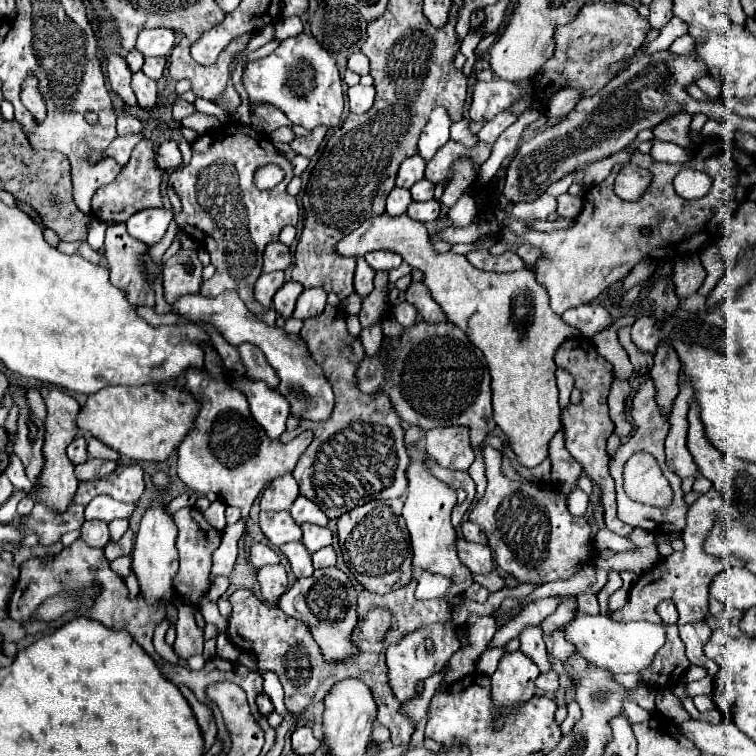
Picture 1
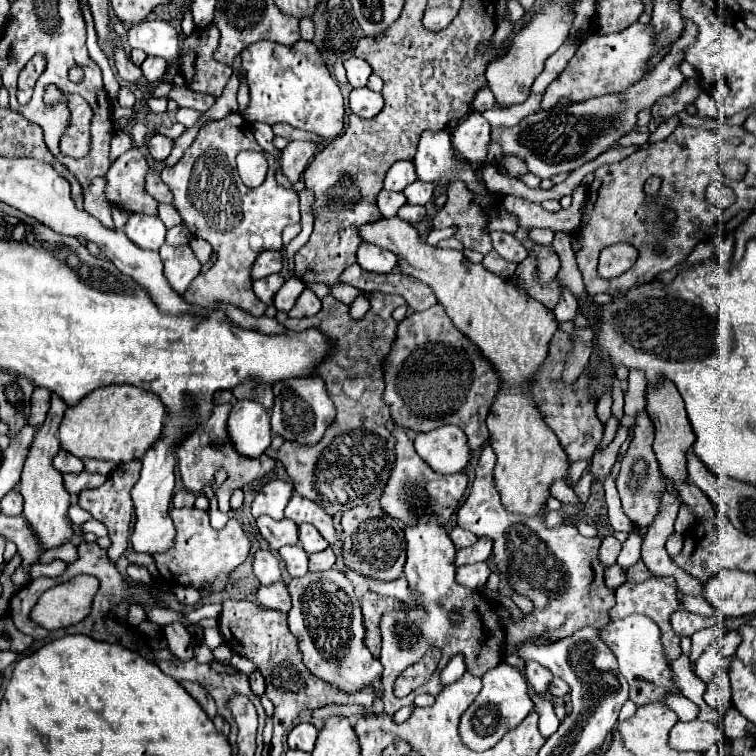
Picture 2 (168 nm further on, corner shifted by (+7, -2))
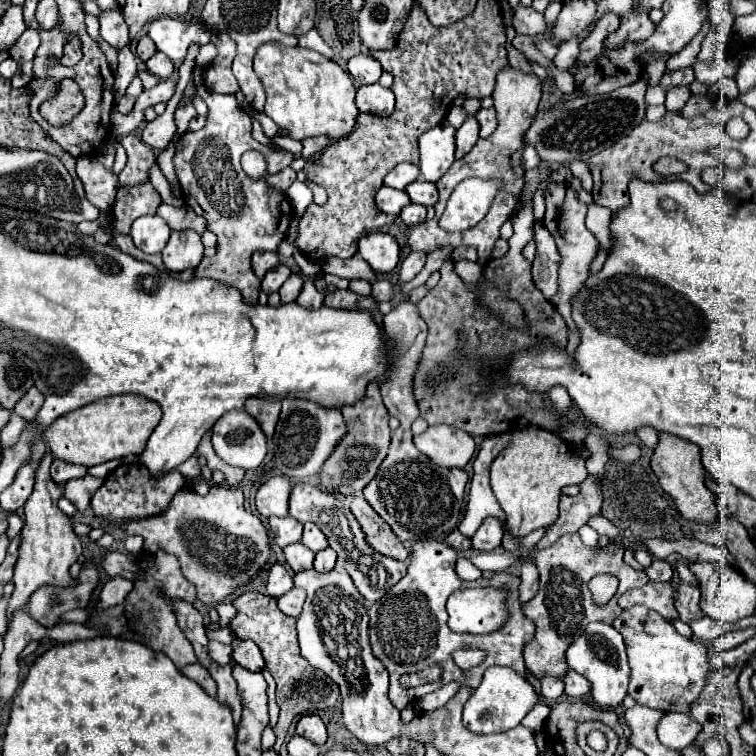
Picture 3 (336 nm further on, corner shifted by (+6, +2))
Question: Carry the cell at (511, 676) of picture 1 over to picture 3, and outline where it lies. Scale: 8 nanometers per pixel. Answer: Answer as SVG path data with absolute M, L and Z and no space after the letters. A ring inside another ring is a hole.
M493 666L485 672L481 686L467 700L465 710L463 710L463 722L469 730L481 732L481 734L507 732L521 724L521 720L531 712L537 700L539 698L533 686L525 678L515 674L515 670L505 668L505 666Z

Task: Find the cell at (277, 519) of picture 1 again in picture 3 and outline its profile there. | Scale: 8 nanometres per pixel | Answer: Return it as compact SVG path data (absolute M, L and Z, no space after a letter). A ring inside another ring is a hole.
M271 516L269 518L269 526L271 526L271 532L275 536L275 544L279 548L285 548L287 544L295 544L301 540L301 532L303 532L303 524L285 516L285 518L277 518L277 516Z

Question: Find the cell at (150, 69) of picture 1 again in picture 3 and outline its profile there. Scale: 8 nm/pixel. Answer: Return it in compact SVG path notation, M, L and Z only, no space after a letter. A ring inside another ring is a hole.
M157 52L153 58L149 58L147 62L147 70L151 72L151 74L155 74L157 78L161 78L161 80L165 80L165 78L169 78L171 74L173 74L173 62L167 58L167 56L163 56L161 52Z

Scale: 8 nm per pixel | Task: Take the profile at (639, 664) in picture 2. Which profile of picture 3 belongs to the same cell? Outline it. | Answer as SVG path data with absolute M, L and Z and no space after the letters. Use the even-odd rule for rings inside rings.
M645 606L627 608L613 626L621 632L627 646L631 669L627 694L637 704L655 710L689 712L689 706L703 692L711 672L705 642L681 636L671 622Z

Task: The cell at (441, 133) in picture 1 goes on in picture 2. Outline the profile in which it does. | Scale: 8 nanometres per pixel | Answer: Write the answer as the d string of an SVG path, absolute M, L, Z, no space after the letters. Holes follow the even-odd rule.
M426 130L420 136L418 152L414 156L416 176L438 186L446 186L454 180L464 181L477 194L489 195L487 188L476 179L468 162L456 158L450 146L450 134L446 130Z

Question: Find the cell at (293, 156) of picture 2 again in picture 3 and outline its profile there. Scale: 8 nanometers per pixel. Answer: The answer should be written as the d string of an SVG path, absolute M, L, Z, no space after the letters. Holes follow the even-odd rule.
M285 168L281 170L279 174L273 174L273 176L267 176L267 184L279 192L287 192L287 188L295 182L295 170L293 168Z

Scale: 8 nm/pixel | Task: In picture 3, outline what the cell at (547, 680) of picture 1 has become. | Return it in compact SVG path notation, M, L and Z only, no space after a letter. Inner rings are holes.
M569 670L565 676L565 694L571 698L581 698L587 696L589 692L591 692L591 682L585 676Z

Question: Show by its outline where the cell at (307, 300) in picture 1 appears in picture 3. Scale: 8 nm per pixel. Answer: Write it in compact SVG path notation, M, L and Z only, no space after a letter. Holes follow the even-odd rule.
M307 280L303 284L303 290L301 290L297 302L301 306L305 306L305 308L319 308L319 306L323 306L323 294L315 288L313 280Z

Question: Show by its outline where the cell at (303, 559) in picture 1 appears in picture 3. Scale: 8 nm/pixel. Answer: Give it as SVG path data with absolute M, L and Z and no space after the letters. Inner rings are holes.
M301 542L285 546L283 552L285 552L287 564L293 568L293 572L303 572L303 570L311 570L313 568L315 554L307 546L303 546Z

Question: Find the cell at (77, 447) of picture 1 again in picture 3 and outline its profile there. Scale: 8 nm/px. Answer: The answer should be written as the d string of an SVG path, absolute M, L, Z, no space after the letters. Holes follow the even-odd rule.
M53 460L53 464L51 464L51 478L59 486L63 486L65 482L69 482L73 478L83 478L85 474L87 474L85 466L75 466L75 464L69 464L63 460Z

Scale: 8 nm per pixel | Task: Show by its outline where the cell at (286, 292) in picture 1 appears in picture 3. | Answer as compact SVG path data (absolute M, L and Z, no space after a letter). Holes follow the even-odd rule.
M291 274L285 284L279 288L279 294L281 294L281 302L295 302L299 292L301 292L301 286L303 286L303 278L299 274Z

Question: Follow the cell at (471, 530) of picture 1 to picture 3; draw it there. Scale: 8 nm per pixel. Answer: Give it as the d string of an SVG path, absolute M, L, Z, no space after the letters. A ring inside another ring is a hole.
M453 530L453 532L445 538L445 542L447 542L453 550L457 550L457 552L459 552L459 550L469 550L469 548L471 548L471 546L469 546L469 540L467 540L459 530Z

